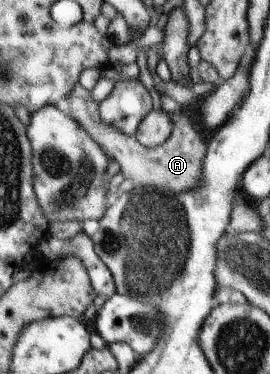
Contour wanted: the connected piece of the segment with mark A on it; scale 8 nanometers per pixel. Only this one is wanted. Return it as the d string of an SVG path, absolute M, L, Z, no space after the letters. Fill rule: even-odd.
M78 82L72 85L66 100L72 118L79 122L88 136L103 148L108 157L111 156L116 160L124 179L132 181L137 186L142 184L165 188L175 193L190 191L199 184L205 146L188 109L180 110L177 114L169 114L173 122L170 136L162 144L154 148L146 148L134 135L124 134L114 126L107 125L100 118L97 104L91 99L90 93Z

